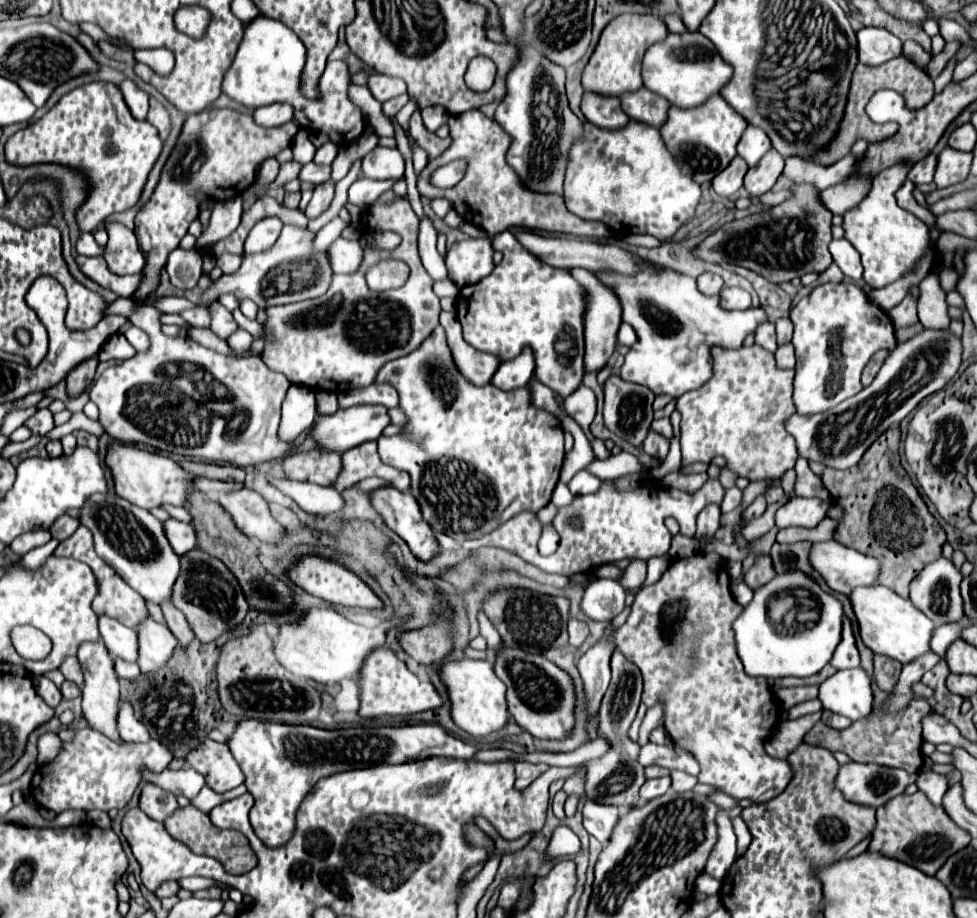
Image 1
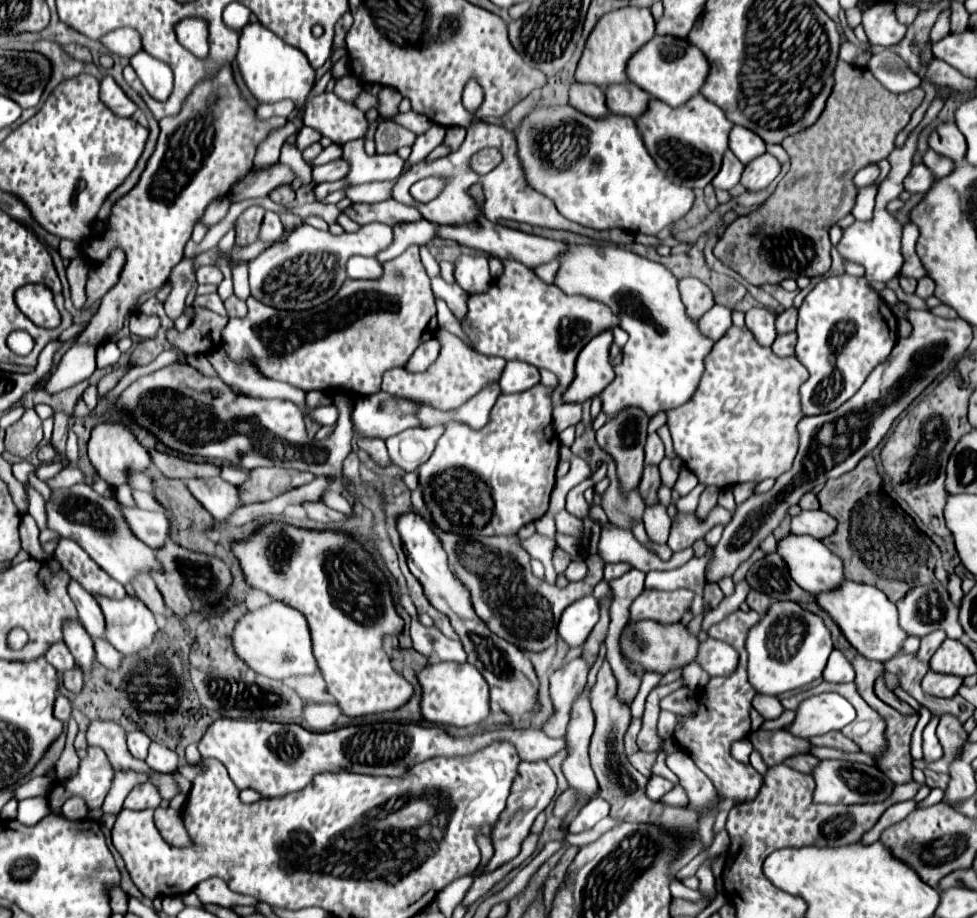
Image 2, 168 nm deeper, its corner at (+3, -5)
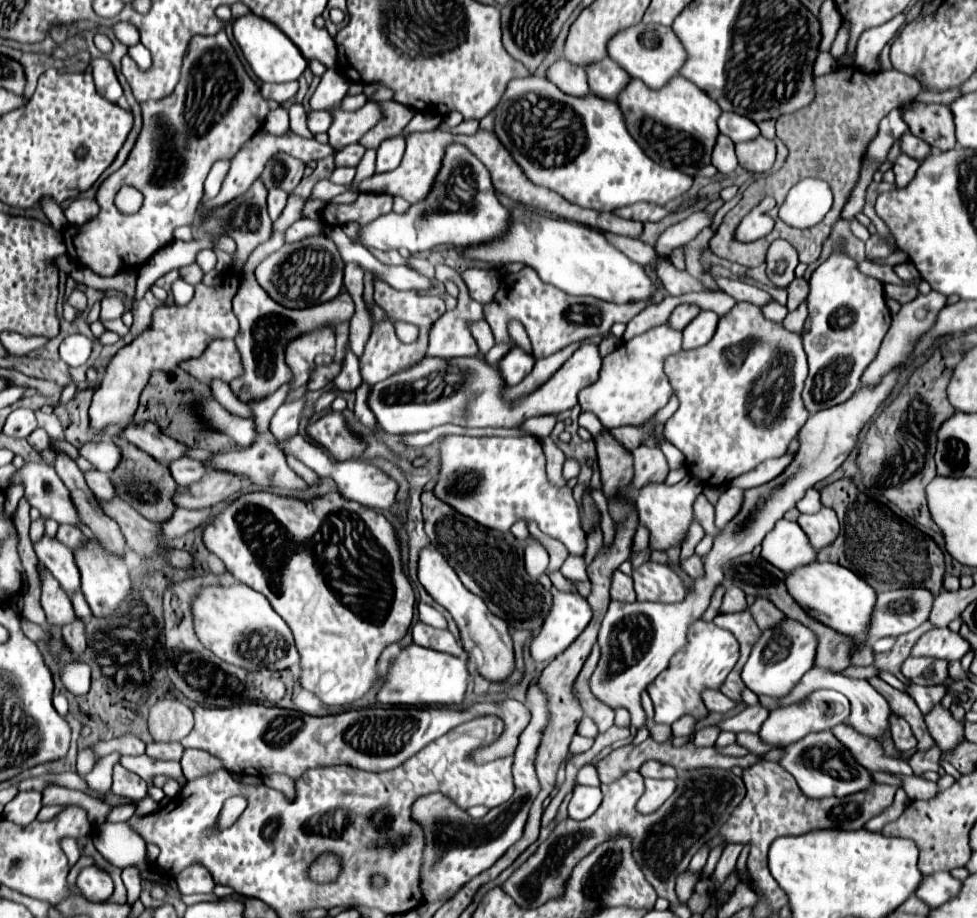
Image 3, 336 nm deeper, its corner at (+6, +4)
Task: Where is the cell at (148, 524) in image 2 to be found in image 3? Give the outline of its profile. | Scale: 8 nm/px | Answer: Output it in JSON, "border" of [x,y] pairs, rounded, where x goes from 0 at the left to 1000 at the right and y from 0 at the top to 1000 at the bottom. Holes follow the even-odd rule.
{"border":[[[95,511],[95,513],[87,515],[87,524],[89,524],[91,533],[95,535],[95,539],[99,539],[101,544],[118,541],[118,533],[116,533],[116,526],[114,526],[110,515],[103,515],[103,513]]]}

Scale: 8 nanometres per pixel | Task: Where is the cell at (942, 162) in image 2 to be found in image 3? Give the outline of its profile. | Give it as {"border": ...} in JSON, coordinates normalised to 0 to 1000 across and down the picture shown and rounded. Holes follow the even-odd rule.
{"border":[[[930,143],[922,149],[922,167],[939,173],[939,175],[945,175],[947,169],[951,169],[953,160],[945,154],[945,151],[939,151],[937,147],[932,147]]]}

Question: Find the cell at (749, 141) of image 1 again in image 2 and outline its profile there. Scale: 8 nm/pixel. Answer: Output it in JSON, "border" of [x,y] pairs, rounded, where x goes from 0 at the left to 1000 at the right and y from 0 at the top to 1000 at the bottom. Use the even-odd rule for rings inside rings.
{"border":[[[751,137],[747,144],[747,163],[759,179],[766,179],[784,166],[784,157],[770,142],[762,137]]]}

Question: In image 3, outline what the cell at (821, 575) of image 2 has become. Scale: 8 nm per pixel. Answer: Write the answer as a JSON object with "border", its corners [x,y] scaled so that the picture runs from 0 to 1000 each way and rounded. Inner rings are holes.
{"border":[[[806,565],[795,568],[791,578],[781,587],[779,607],[791,613],[795,620],[808,624],[818,615],[826,615],[834,611],[834,598],[828,592],[828,585],[820,578],[816,570]]]}

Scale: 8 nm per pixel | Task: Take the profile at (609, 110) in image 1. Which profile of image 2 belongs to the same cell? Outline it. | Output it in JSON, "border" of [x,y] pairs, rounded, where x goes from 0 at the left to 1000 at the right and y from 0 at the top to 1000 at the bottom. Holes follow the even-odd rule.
{"border":[[[588,89],[583,96],[583,115],[604,129],[618,129],[624,124],[618,100],[608,92]]]}

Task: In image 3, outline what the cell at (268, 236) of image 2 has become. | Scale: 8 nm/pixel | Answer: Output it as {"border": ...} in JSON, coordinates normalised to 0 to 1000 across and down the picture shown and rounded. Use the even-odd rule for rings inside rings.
{"border":[[[288,206],[275,208],[273,221],[275,221],[275,234],[277,234],[277,239],[284,239],[284,236],[288,234],[288,230],[290,230],[292,223],[294,223],[294,215],[296,215],[294,208],[288,208]]]}

